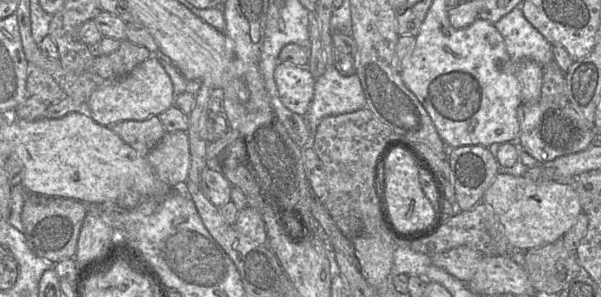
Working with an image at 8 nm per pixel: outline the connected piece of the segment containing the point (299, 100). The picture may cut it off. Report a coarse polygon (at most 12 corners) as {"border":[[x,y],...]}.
{"border":[[280,62],[274,71],[278,96],[305,115],[316,79],[306,66]]}

